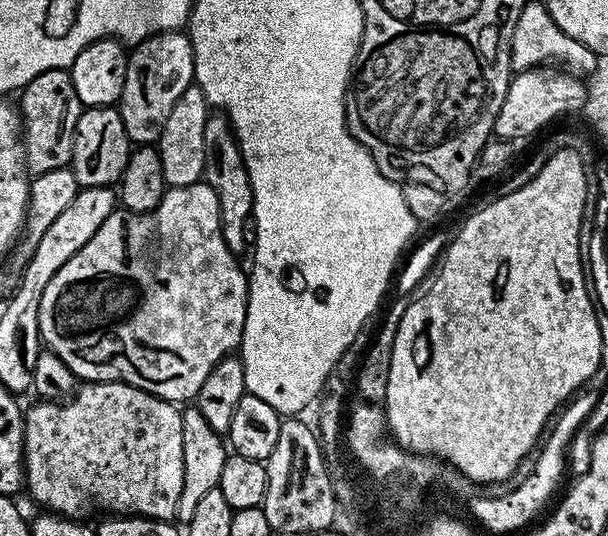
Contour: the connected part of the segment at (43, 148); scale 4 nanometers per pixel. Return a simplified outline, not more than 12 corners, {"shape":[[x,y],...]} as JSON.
{"shape":[[68,70],[19,98],[30,172],[70,166],[83,108]]}

